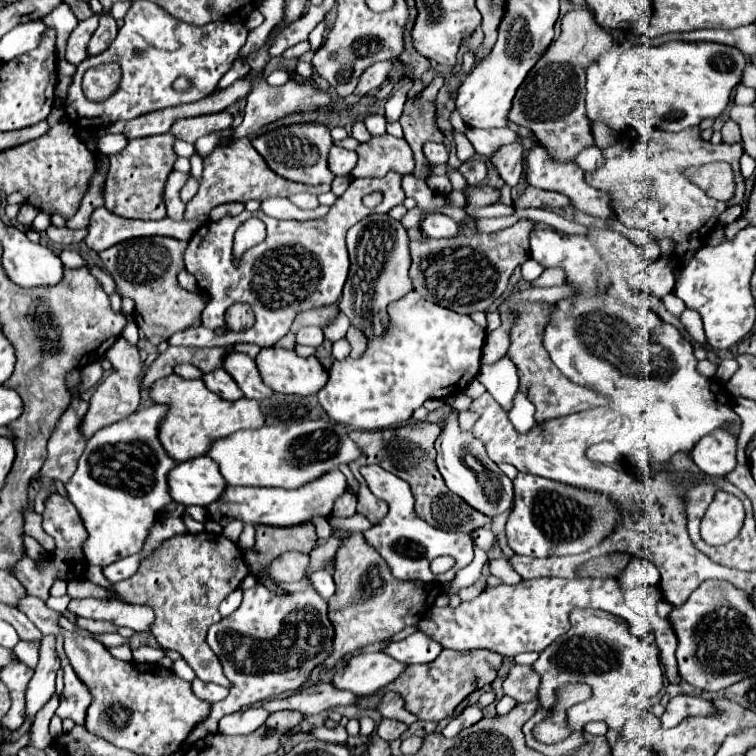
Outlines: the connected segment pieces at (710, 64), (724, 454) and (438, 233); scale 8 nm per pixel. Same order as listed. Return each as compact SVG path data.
M625 39L614 44L607 52L607 61L600 59L586 69L586 109L592 121L602 121L597 103L599 101L605 113L639 113L655 129L675 133L683 131L685 127L699 125L707 117L715 119L725 111L729 95L741 81L741 73L747 65L745 55L739 53L739 49L719 43L671 41L659 47L651 47L632 45Z
M717 429L705 435L691 451L693 463L707 475L725 477L737 467L735 459L737 437L727 433L725 429Z
M429 215L421 223L421 231L427 237L455 237L459 233L459 227L453 219L445 217L445 215Z

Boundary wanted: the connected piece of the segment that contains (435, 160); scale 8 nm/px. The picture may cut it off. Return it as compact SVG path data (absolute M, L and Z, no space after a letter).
M427 141L423 145L423 153L425 153L429 165L445 165L447 157L449 157L449 153L447 153L443 143L431 143L431 141Z

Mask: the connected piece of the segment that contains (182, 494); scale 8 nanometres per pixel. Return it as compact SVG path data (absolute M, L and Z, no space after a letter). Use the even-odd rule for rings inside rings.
M201 455L195 457L193 461L185 461L185 463L177 463L175 469L169 471L169 495L173 497L173 501L183 503L183 505L209 505L213 501L217 501L225 489L225 481L217 469L217 463L213 463L211 457Z

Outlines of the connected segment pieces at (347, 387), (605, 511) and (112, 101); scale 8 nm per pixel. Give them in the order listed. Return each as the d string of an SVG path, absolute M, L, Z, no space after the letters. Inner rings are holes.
M411 291L389 305L387 333L367 339L367 349L359 359L347 357L343 361L333 361L333 365L327 369L329 379L317 393L319 405L333 421L351 425L355 429L373 431L399 427L409 421L415 409L419 409L427 399L447 399L455 393L461 393L479 373L483 343L485 333L469 315L453 313L437 303L425 301L421 295Z
M519 473L513 481L515 503L505 527L507 543L517 555L551 557L575 555L597 545L613 531L619 521L617 507L603 495L573 489L569 485L543 479L537 475Z
M135 1L123 21L125 25L119 29L115 41L103 53L87 57L77 65L65 101L65 113L75 125L83 125L85 129L89 129L87 121L91 119L103 119L103 125L107 125L109 121L113 123L119 119L133 119L149 111L183 105L207 97L217 87L219 79L239 59L239 51L245 45L249 33L245 25L235 25L229 21L213 21L203 27L187 25L167 15L159 5L153 5L151 1ZM101 63L119 63L123 71L121 83L111 97L103 101L89 101L81 89L81 79L89 67ZM179 75L193 79L191 91L173 91L173 81Z

